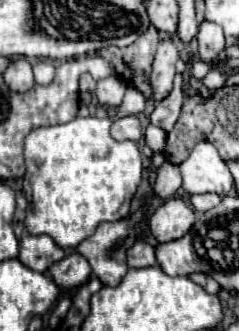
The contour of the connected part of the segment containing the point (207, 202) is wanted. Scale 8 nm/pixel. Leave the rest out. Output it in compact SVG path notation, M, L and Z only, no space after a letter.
M205 193L205 195L191 195L191 205L197 211L209 211L213 207L217 207L217 203L221 203L221 197L217 193Z

